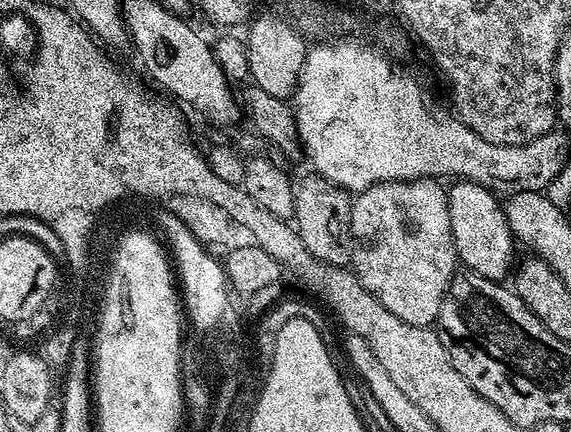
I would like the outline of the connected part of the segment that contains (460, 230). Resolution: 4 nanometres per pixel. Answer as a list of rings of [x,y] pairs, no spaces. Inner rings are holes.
[[[455,181],[452,184],[447,191],[447,204],[458,262],[466,270],[475,271],[486,279],[506,280],[506,275],[512,274],[513,264],[516,262],[515,247],[517,248],[511,227],[507,224],[506,210],[501,206],[500,200],[498,203],[495,200],[498,198],[480,183]]]

